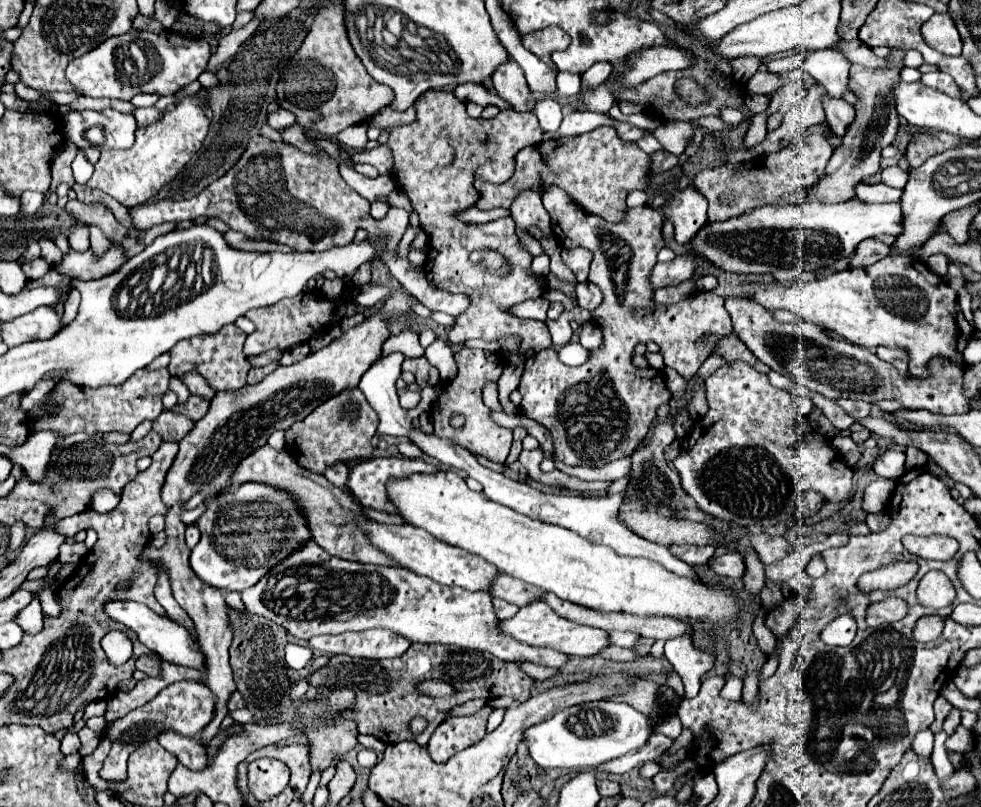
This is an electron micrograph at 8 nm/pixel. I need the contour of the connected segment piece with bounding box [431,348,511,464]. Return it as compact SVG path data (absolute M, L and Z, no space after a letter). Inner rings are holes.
M461 348L455 354L455 362L459 366L457 378L443 386L437 402L433 404L433 408L437 408L437 412L431 412L435 436L447 438L447 440L471 450L473 454L481 454L481 456L489 458L491 462L505 464L505 458L509 456L509 448L511 448L511 430L497 426L489 418L489 408L481 400L481 386L485 384L485 380L497 380L501 376L505 360L501 360L501 356L497 356L491 350ZM453 416L463 416L465 424L461 428L453 428L451 426Z

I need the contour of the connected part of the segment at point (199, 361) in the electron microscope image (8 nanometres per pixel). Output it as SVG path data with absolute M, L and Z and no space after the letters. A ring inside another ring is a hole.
M227 324L217 332L217 336L197 336L197 340L181 340L177 348L171 348L171 364L169 372L171 376L183 376L187 372L197 372L201 374L207 384L219 392L219 390L239 390L247 382L247 372L249 372L249 362L243 354L243 342L247 334L239 330L235 324Z

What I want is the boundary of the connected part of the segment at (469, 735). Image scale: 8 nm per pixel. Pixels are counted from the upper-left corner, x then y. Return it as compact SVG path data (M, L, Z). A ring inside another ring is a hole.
M483 706L477 714L467 718L449 718L445 724L437 726L429 740L429 754L435 762L447 762L457 752L473 746L485 736L487 716L491 706Z

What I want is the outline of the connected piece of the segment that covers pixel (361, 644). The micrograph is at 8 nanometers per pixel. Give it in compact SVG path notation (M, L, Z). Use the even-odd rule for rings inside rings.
M373 630L373 632L345 632L337 636L313 636L309 640L311 648L321 650L325 654L347 654L355 658L369 660L385 660L397 658L411 646L409 640L397 636L389 630Z

